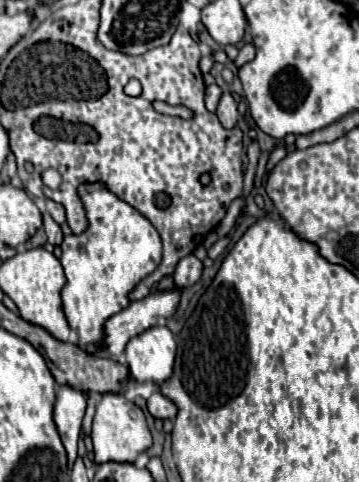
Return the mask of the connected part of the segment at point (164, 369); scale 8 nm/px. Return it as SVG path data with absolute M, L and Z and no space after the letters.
M153 326L129 340L125 356L135 382L163 384L173 374L175 338L167 326Z

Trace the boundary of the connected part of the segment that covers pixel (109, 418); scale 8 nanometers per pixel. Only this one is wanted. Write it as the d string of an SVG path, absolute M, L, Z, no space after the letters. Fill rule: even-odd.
M107 392L103 394L101 402L97 404L97 412L93 418L93 432L91 432L93 448L95 448L95 462L135 462L139 452L145 452L151 446L151 432L145 422L145 414L137 404L127 400L123 394Z

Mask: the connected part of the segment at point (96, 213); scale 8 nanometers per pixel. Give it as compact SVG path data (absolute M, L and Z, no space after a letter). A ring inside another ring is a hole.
M85 182L79 186L79 198L85 206L87 214L87 230L79 236L71 234L65 236L61 244L61 266L65 270L65 286L61 290L61 300L63 300L63 310L65 318L69 322L69 328L77 332L79 342L77 346L83 348L89 354L105 354L105 322L127 308L131 304L129 292L145 278L149 276L161 262L161 238L155 226L133 206L129 206L125 200L115 196L103 182Z

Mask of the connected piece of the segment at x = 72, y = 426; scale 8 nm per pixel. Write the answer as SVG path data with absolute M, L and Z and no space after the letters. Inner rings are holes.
M71 386L57 388L57 402L55 402L55 424L61 434L61 440L67 450L69 466L77 460L77 442L81 438L81 422L87 410L87 392L73 390Z

